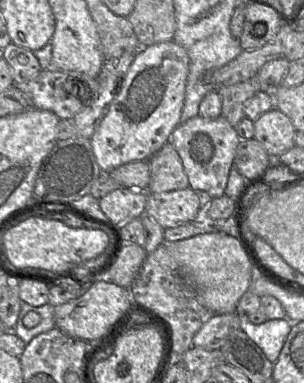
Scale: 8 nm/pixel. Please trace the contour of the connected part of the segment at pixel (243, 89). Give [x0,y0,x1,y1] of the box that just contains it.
[216,74,259,127]

